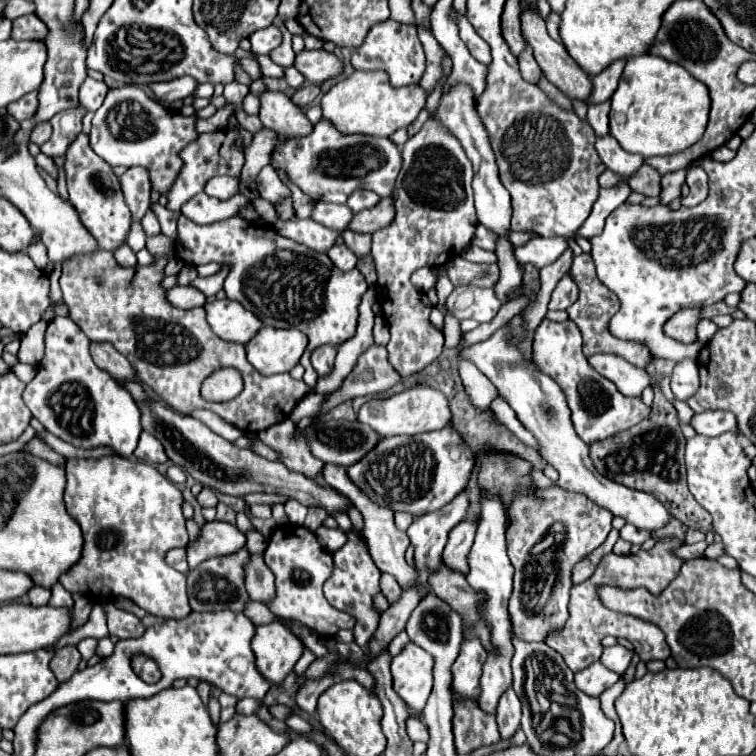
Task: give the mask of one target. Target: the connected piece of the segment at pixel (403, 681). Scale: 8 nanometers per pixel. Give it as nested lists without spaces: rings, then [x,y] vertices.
[[[408,643],[402,653],[392,659],[394,689],[404,699],[404,703],[416,711],[422,711],[430,697],[432,667],[432,655],[420,651],[420,647],[414,643]]]

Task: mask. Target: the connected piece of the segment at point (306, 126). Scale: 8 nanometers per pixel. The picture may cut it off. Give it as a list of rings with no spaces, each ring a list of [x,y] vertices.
[[[268,89],[260,95],[258,117],[264,127],[278,131],[284,139],[288,139],[288,135],[306,135],[312,131],[312,125],[306,119],[304,111],[296,107],[282,91]]]

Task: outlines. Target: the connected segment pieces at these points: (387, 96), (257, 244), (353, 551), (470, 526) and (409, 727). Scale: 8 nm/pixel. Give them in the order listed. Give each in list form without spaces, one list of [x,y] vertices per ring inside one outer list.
[[[354,71],[322,95],[322,119],[330,121],[344,135],[390,137],[396,129],[408,127],[426,105],[426,91],[420,87],[388,87],[388,79],[378,73]]]
[[[188,217],[178,219],[178,241],[176,241],[176,257],[182,259],[188,265],[198,265],[198,263],[224,263],[230,265],[228,277],[224,281],[224,291],[228,299],[234,299],[242,303],[248,311],[252,311],[264,325],[276,327],[276,323],[302,323],[302,331],[308,335],[310,345],[300,361],[304,371],[304,383],[310,387],[308,395],[314,393],[316,379],[318,375],[314,373],[314,367],[310,365],[308,355],[312,349],[318,345],[340,345],[346,339],[350,339],[356,333],[356,321],[358,321],[358,305],[362,301],[364,291],[368,285],[364,279],[360,279],[360,273],[356,269],[352,271],[340,271],[338,267],[332,265],[326,253],[318,253],[310,247],[304,247],[288,237],[282,237],[272,225],[264,225],[258,221],[246,221],[242,217],[228,217],[224,221],[208,223],[208,225],[198,225],[190,221]]]
[[[356,529],[346,531],[346,537],[348,537],[348,541],[338,551],[332,553],[334,571],[328,577],[328,581],[324,583],[324,597],[328,599],[328,603],[332,607],[336,607],[338,611],[344,611],[344,613],[348,613],[356,619],[354,641],[356,641],[356,645],[360,645],[364,649],[368,639],[376,631],[378,621],[380,621],[380,613],[374,607],[374,597],[380,593],[380,575],[382,575],[382,571],[374,565],[372,557],[368,555],[368,549],[360,541],[360,535],[358,535]]]
[[[468,517],[464,521],[460,521],[450,533],[448,533],[448,543],[444,547],[444,553],[442,553],[442,559],[448,567],[456,569],[456,571],[462,571],[462,573],[468,573],[468,563],[466,563],[466,557],[468,557],[468,551],[474,543],[474,533],[476,533],[476,519]]]
[[[409,718],[406,722],[406,730],[412,742],[422,741],[427,743],[429,740],[428,729],[419,719]]]

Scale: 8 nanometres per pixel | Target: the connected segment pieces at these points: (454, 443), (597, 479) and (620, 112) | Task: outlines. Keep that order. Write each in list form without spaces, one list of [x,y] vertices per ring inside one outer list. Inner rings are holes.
[[[444,427],[444,431],[414,437],[386,437],[360,463],[352,465],[348,475],[374,503],[392,507],[394,511],[426,515],[444,507],[452,497],[466,489],[472,467],[474,451],[464,443],[462,435],[454,427]]]
[[[516,315],[512,319],[512,335],[516,335],[516,343],[512,343],[512,347],[508,347],[508,343],[504,343],[504,331],[500,329],[488,341],[476,343],[474,347],[460,351],[458,361],[474,363],[492,381],[492,385],[498,389],[498,393],[504,399],[508,399],[508,403],[516,411],[520,423],[540,441],[542,457],[560,473],[560,479],[556,485],[560,485],[568,491],[580,491],[584,495],[588,495],[592,501],[610,509],[614,515],[624,517],[630,525],[634,525],[638,529],[654,531],[656,527],[664,527],[666,521],[670,519],[670,515],[656,497],[652,497],[644,491],[636,491],[636,489],[618,485],[594,469],[588,445],[584,445],[578,439],[578,435],[570,423],[570,409],[566,405],[564,393],[560,391],[560,387],[556,383],[552,383],[552,379],[548,379],[546,375],[540,375],[540,371],[536,371],[534,363],[524,363],[518,347],[516,347],[522,333],[524,333],[522,317]]]
[[[640,55],[640,57],[628,57],[624,73],[620,77],[620,85],[616,93],[610,99],[610,135],[620,143],[620,147],[628,153],[638,153],[644,159],[656,157],[656,155],[674,155],[690,145],[694,145],[698,139],[702,139],[706,123],[708,123],[708,111],[710,111],[710,97],[704,83],[694,79],[684,67],[678,63],[668,63],[666,59],[658,55]]]

